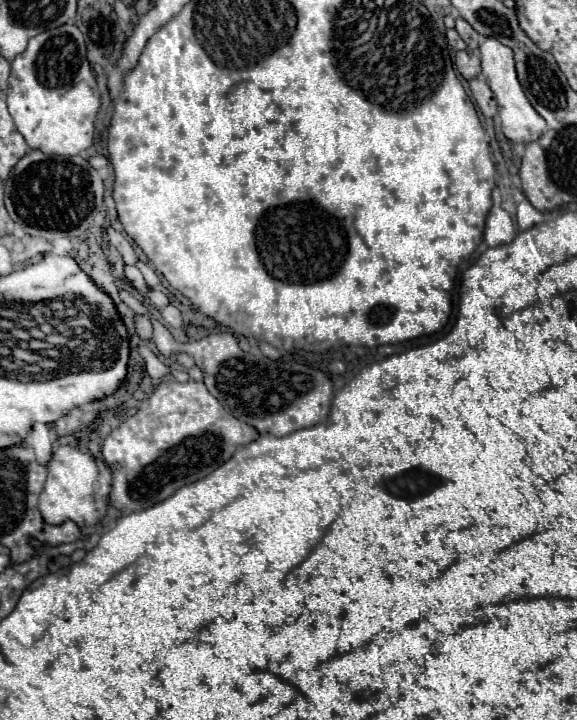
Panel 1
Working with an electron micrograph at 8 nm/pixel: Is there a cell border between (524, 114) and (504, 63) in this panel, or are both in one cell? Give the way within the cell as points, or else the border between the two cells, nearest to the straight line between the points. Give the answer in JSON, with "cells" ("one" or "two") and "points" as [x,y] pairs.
{"cells":"one","points":[[510,84]]}

